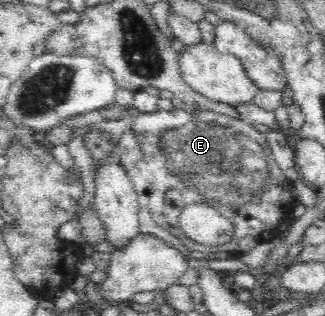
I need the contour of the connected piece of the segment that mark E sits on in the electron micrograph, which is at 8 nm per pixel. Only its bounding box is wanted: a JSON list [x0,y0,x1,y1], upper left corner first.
[127,111,298,253]

